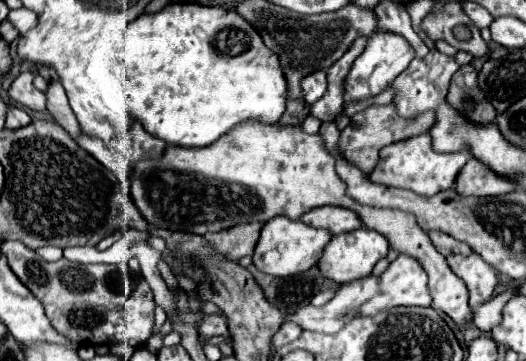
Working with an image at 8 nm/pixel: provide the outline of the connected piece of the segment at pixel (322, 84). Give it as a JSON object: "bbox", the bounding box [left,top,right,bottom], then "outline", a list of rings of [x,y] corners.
{"bbox":[302,72,328,104],"outline":[[[314,72],[312,76],[306,76],[302,80],[302,90],[304,90],[304,100],[308,104],[314,104],[316,100],[320,100],[324,96],[328,88],[328,82],[326,82],[326,72]]]}

